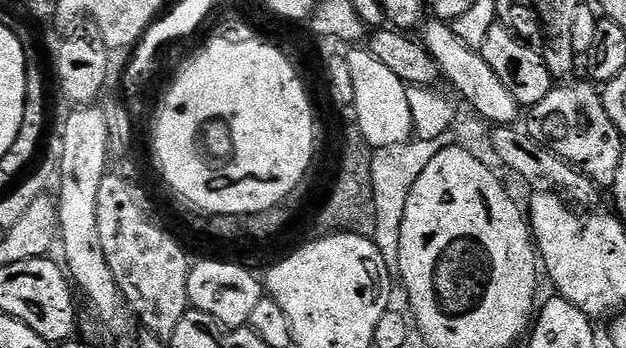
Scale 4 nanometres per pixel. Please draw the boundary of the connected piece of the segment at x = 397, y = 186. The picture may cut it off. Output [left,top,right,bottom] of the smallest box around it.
[372,132,456,273]

